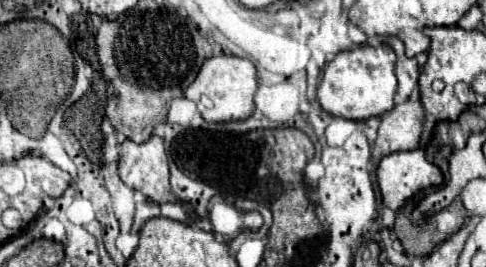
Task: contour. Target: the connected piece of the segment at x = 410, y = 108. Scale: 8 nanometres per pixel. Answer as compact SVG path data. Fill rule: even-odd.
M407 99L395 105L391 111L381 115L379 137L373 145L373 163L377 165L381 157L395 151L411 151L419 147L423 131L425 109L421 101Z

